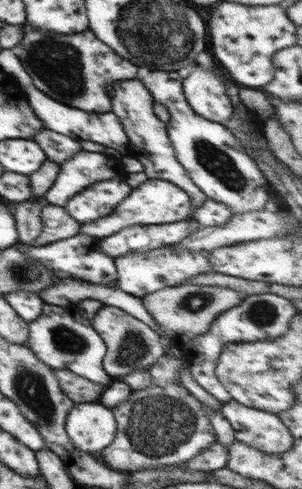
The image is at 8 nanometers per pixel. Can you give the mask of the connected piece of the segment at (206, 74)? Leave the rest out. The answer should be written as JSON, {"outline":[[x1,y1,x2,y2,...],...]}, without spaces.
{"outline":[[197,67,185,81,184,94,191,109,201,117,225,124,235,107,226,94,226,85,209,67]]}

